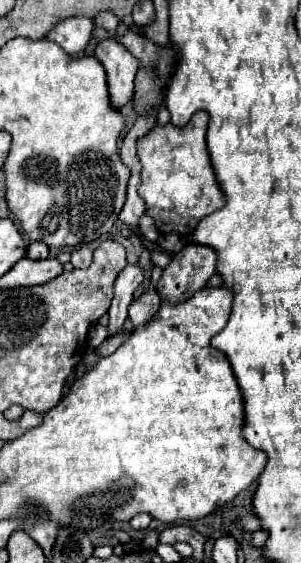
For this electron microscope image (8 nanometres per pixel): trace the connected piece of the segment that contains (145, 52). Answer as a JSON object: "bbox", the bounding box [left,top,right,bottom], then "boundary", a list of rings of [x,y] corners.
{"bbox":[92,25,174,114],"boundary":[[[94,25],[92,38],[102,40],[112,36],[118,38],[118,42],[122,42],[140,62],[140,68],[138,68],[138,74],[136,74],[136,108],[142,114],[150,106],[160,104],[160,100],[162,100],[160,90],[166,86],[166,80],[170,76],[174,52],[170,48],[158,50],[156,44],[146,40],[138,32],[130,30],[130,32],[120,36],[120,34],[105,31]]]}

